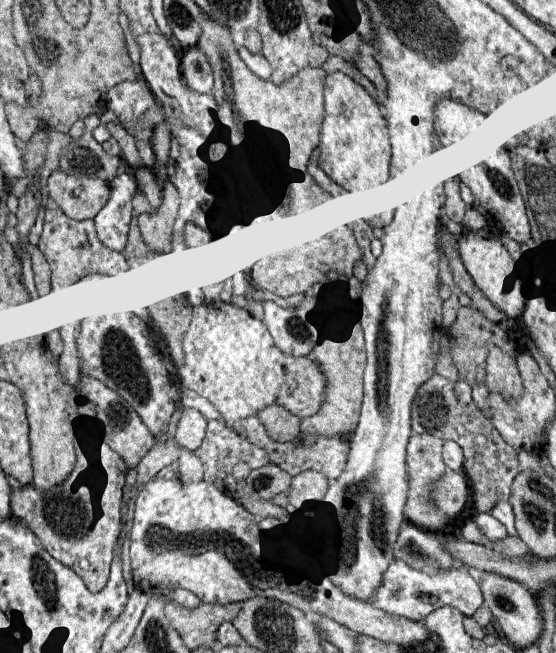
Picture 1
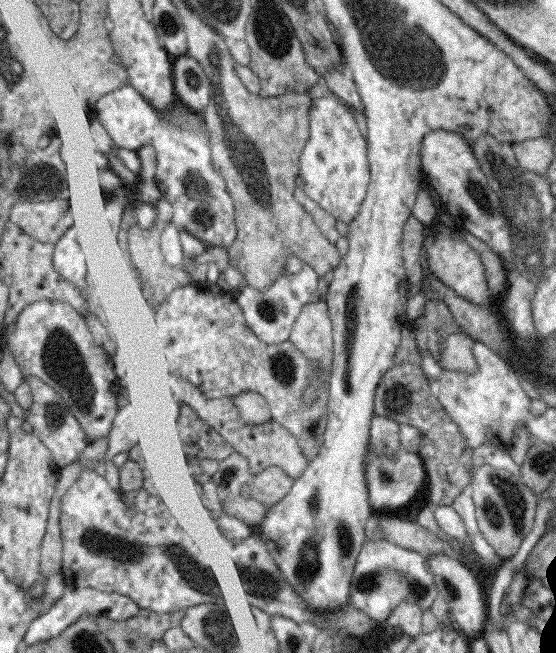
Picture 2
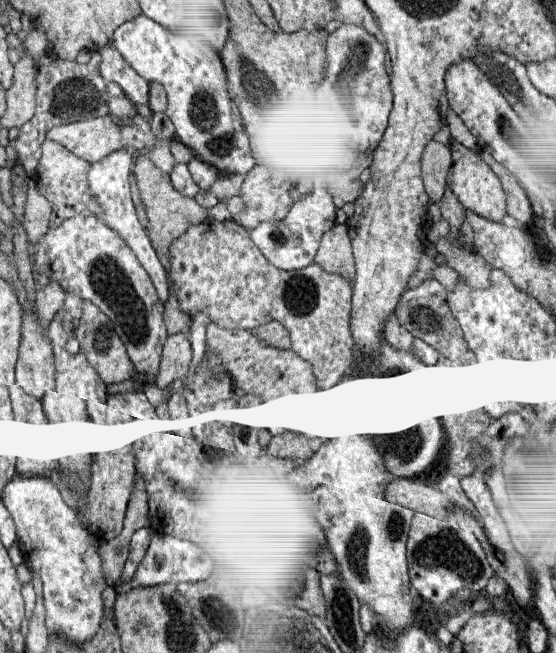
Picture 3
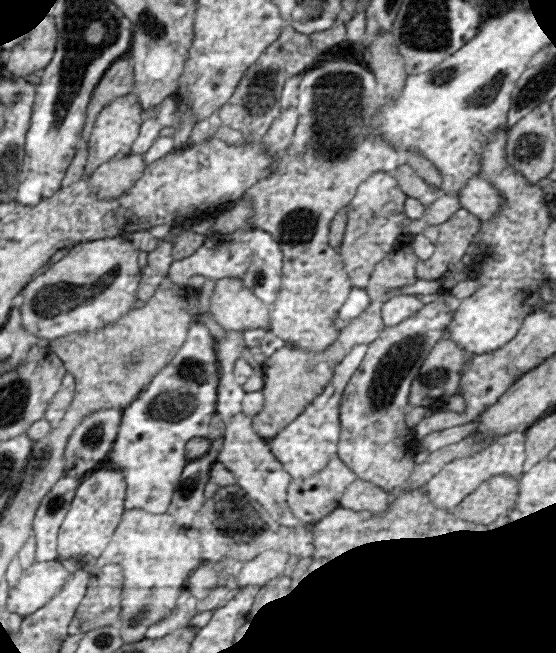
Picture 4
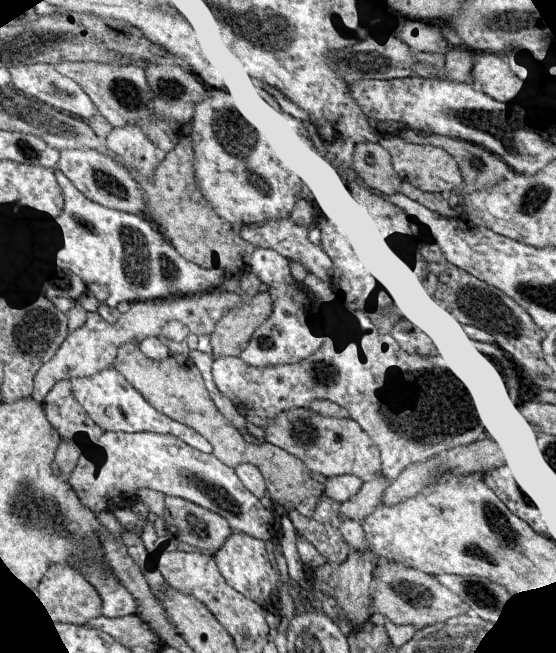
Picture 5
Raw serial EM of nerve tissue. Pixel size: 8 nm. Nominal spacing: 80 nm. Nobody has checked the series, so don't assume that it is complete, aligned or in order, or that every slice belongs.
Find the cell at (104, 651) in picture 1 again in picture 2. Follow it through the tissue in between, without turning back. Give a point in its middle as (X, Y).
(77, 602)

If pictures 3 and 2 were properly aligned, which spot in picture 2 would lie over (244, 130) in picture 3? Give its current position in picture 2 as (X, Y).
(231, 195)

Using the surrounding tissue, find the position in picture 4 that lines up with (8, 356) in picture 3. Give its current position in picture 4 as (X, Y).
(494, 449)

